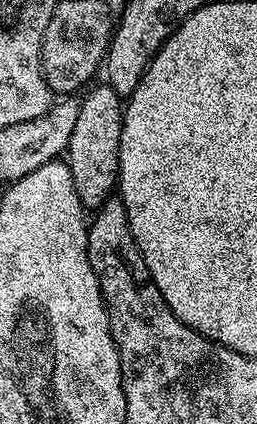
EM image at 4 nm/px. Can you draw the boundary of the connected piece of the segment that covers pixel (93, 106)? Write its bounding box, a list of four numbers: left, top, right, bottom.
[65,85,124,212]

